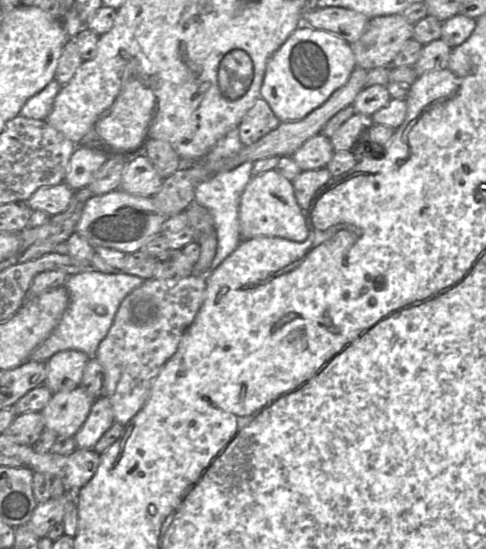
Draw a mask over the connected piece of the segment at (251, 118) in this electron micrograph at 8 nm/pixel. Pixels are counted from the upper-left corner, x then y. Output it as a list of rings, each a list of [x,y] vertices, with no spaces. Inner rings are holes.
[[[259,97],[238,126],[240,141],[244,146],[250,146],[277,128],[280,123],[269,104]]]

